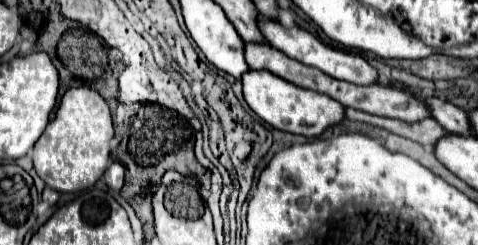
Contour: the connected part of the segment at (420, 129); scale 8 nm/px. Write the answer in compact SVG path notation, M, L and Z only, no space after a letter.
M346 108L346 118L348 120L356 120L356 122L364 122L364 124L372 124L378 128L384 128L396 136L402 138L410 138L422 146L430 146L434 148L434 144L440 140L440 136L446 136L446 130L432 118L426 118L422 122L416 124L406 124L402 120L394 120L394 118L382 118L382 116L374 116L374 114L366 114L360 110L352 110Z

